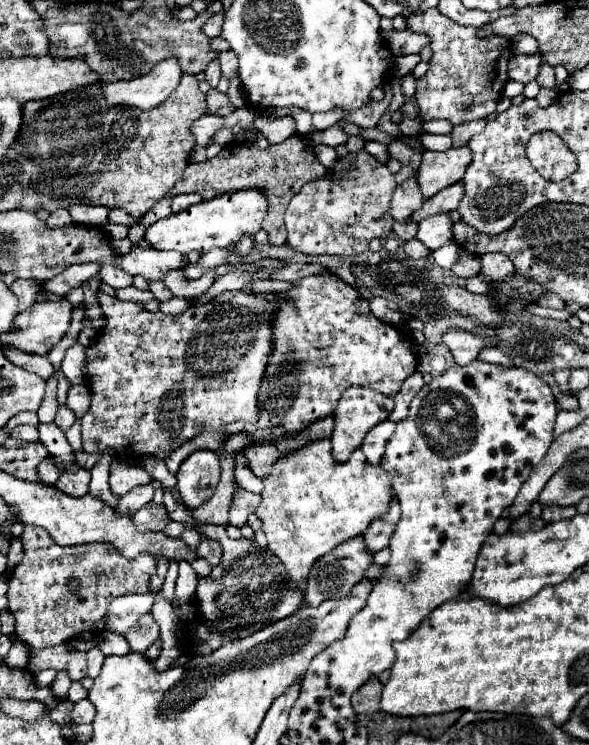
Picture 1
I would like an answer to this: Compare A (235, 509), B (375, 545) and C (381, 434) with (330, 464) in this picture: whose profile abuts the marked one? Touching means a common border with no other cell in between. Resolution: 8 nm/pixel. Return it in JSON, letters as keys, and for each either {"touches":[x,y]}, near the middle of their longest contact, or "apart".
{"A":{"touches":[258,503]},"B":{"touches":[380,515]},"C":{"touches":[368,460]}}

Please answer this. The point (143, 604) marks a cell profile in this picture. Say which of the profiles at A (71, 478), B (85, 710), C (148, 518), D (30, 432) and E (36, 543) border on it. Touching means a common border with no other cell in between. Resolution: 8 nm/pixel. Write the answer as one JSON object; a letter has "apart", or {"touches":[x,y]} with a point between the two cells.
{"A":"apart","B":"apart","C":"apart","D":"apart","E":{"touches":[117,596]}}

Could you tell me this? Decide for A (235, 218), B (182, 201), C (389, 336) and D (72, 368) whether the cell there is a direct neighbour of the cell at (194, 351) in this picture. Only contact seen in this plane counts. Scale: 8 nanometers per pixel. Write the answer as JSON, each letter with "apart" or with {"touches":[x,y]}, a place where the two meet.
{"A":"apart","B":"apart","C":{"touches":[267,361]},"D":{"touches":[86,365]}}

